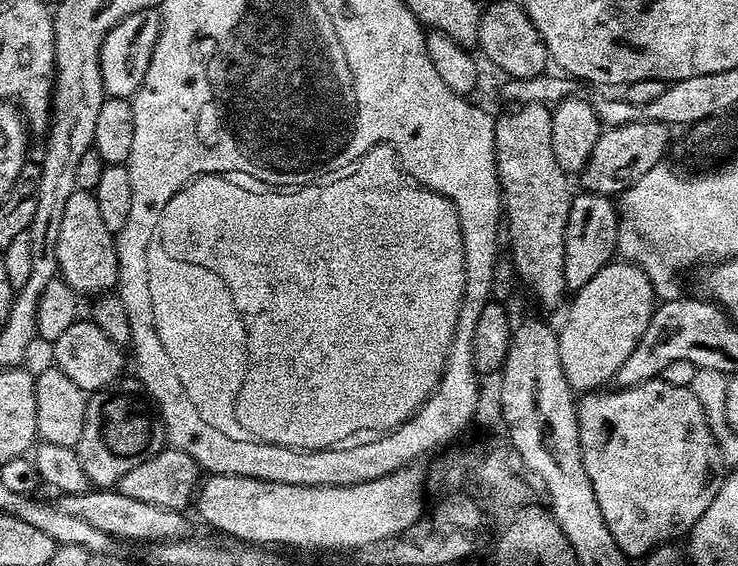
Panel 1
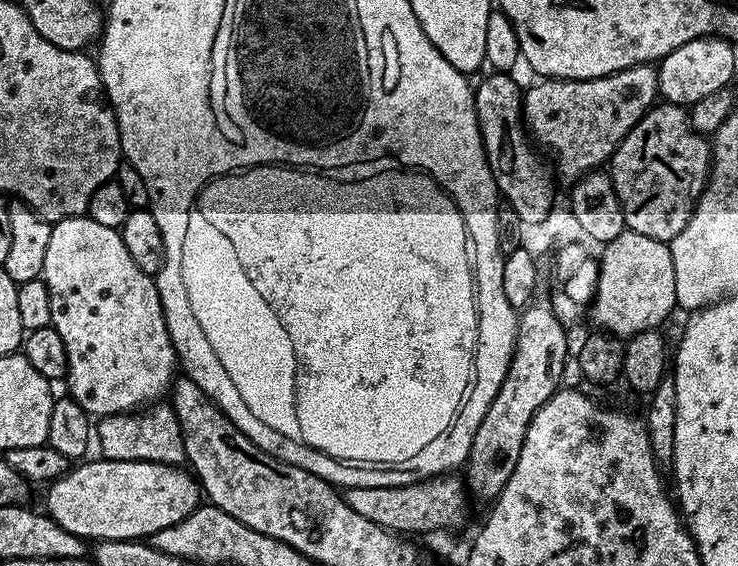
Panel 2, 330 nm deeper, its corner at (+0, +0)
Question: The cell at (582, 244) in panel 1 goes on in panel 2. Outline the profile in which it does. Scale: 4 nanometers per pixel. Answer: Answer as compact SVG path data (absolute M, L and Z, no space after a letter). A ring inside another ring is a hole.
M657 103L626 134L610 161L610 175L620 199L624 227L671 242L691 218L712 166L709 141L692 129L681 105Z

